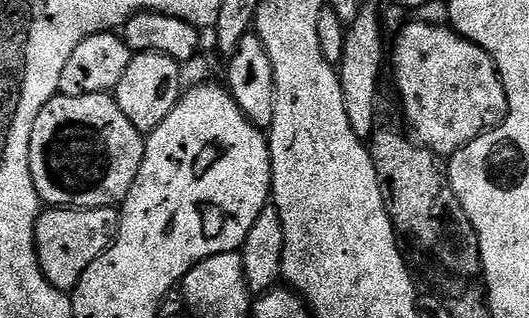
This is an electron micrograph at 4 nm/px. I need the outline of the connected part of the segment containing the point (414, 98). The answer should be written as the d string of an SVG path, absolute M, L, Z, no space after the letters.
M411 23L397 34L396 45L393 46L392 52L390 48L390 72L392 68L392 76L396 79L396 92L400 95L401 102L404 103L404 116L408 119L409 126L416 131L417 135L415 134L415 137L436 153L451 154L458 151L459 148L466 147L474 138L478 138L489 128L494 128L504 121L504 115L508 113L508 95L504 89L504 84L500 80L500 72L496 69L496 61L493 60L492 55L485 48L478 47L473 40L466 39L459 32L443 24Z

